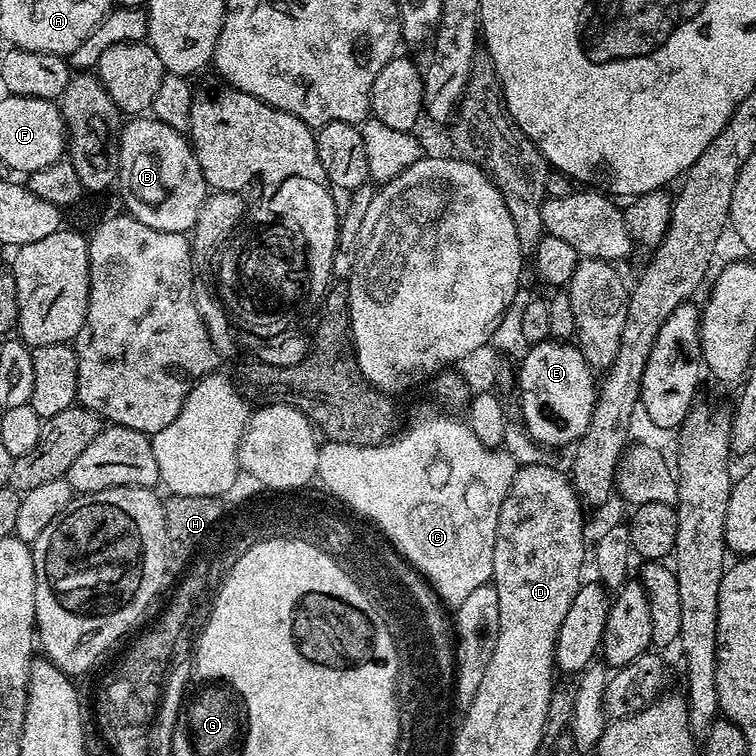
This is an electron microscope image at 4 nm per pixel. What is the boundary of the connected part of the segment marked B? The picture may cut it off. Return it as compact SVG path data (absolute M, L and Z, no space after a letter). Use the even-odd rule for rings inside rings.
M132 118L120 129L120 174L118 189L124 195L127 215L154 230L167 232L191 233L198 222L204 200L210 195L202 166L198 166L196 151L191 146L189 137L181 129L171 128L166 122L155 118Z

